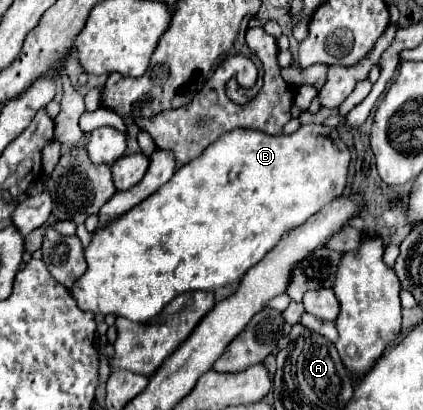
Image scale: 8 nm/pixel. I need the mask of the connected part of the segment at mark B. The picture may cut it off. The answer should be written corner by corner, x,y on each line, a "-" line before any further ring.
307,124
307,126
301,126
293,134
279,134
279,136
269,136
259,130
233,130
233,132
225,134
219,142
209,146
209,150
205,150
205,154
201,154
201,158
189,162
187,166
181,166
165,186
161,186
155,194
151,194
147,200
143,200
137,208
129,210
129,214
125,214
121,220
115,220
109,226
101,228
97,234
93,234
91,244
85,248
85,258
87,258
89,268
71,288
71,294
77,300
77,306
81,310
93,312
93,314
117,314
117,316
129,318
133,322
149,322
175,296
179,296
183,292
191,292
191,290
215,292
223,286
239,282
241,276
251,266
255,266
265,256
265,252
271,250
275,246
275,242
279,242
279,238
285,232
289,232
291,228
305,222
313,212
321,210
321,206
325,206
325,202
329,202
329,198
333,198
345,190
349,162
351,162
351,152
349,152
347,144
341,140
341,136
337,134
337,128
331,128
325,124

